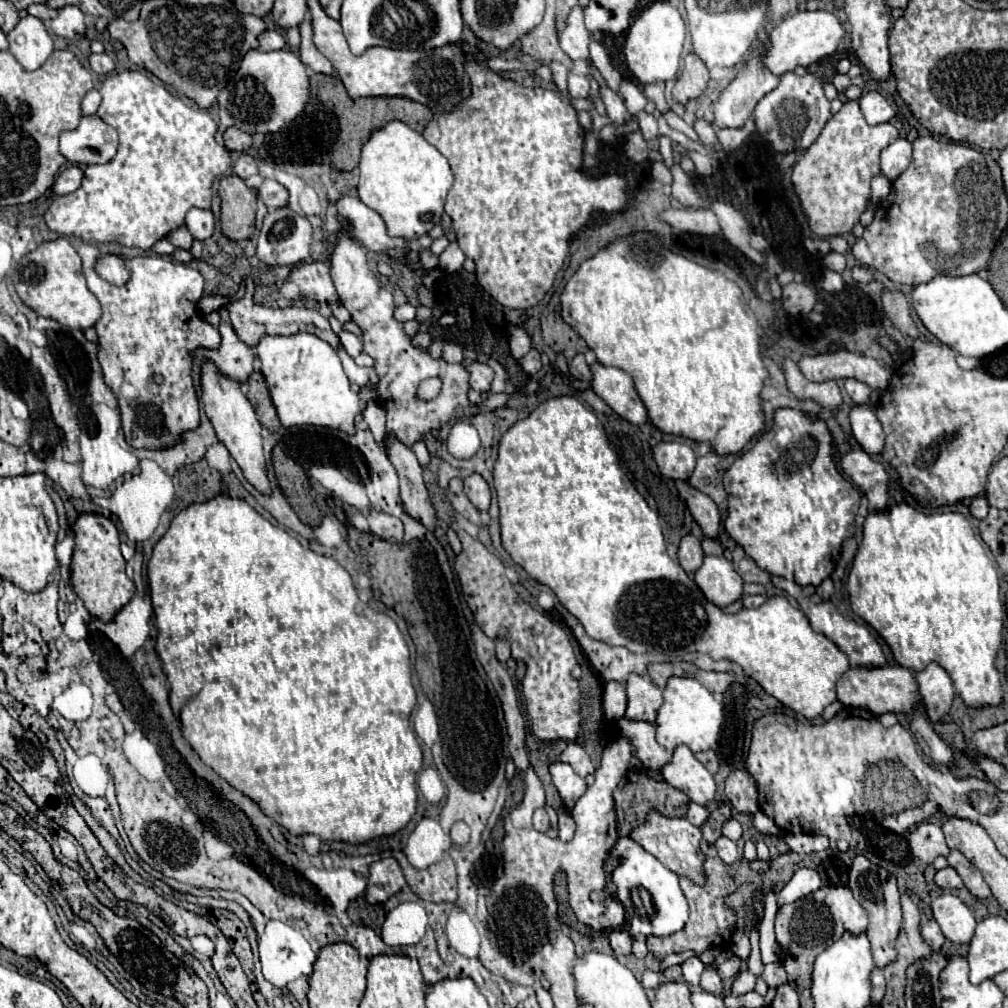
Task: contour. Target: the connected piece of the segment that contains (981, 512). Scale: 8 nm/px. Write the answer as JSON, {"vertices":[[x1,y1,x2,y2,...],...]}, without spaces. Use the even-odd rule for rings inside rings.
{"vertices":[[974,497,972,499,972,503,970,503,970,511,972,511,972,515,976,517,976,519,984,519,986,515,988,515,988,499,986,497]]}

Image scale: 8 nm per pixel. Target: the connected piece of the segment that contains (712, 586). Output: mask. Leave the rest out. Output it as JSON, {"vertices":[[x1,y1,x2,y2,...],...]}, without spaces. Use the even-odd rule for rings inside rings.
{"vertices":[[706,557,704,565,694,573,694,581,696,585,704,591,706,599,718,607,726,607,732,605,734,601,738,601,742,597,742,577,738,575,738,571,734,569,734,565,726,559,726,557]]}

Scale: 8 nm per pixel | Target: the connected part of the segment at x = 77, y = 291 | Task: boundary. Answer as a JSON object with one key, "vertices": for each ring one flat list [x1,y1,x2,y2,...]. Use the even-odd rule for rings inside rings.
{"vertices":[[64,237,42,243,34,251,24,255,16,267,14,285,16,285,20,299,30,309,66,327,88,329,88,327,94,327,102,315,98,299,86,287,86,279,82,273,82,261,76,249,72,247,72,243]]}

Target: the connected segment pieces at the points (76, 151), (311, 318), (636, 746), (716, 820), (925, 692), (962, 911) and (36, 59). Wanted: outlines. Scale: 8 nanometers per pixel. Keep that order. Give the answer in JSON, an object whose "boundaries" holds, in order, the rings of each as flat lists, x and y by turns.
{"boundaries":[[[82,115,80,125,60,133,60,153,76,165,108,163,116,155,118,133,98,115]],[[202,295,202,299,198,301,198,309,206,315,206,313,212,313,212,311,218,311,218,309,228,309,230,323,236,331,236,335,239,339,242,339,246,345,258,345,260,337,262,335,292,335,292,333,298,333,298,331,308,331,308,333,314,333,318,335,320,339,328,341,332,347,340,347,340,339,338,335,332,331,330,323,326,317,322,317,316,309,298,309,298,307,286,307,286,309,280,309,280,307,264,307,264,305,258,305,254,303,252,297,244,295,242,299,230,299,230,297,224,297,224,295]],[[622,717,622,719,618,719,618,727,620,727,622,737,626,737,632,743,632,751,644,767,660,771,670,761,672,755,656,743,652,723]],[[716,803,716,807,712,807,710,811,710,817,700,825,700,831,702,831,702,841,700,841,700,851,704,855,704,885,696,885,692,879,688,877,680,877,680,887,686,895,686,901,688,901,688,907,690,907,690,919,688,923,684,925,682,931,678,933,672,933,672,935,666,935,666,937,652,937,648,939,648,949,652,955,658,955,658,957,666,957,670,953,678,953,678,951,694,951,696,955,712,945,718,945,718,947,726,947,728,945,728,939,730,935,734,933,734,913,730,909,726,909,724,905,724,897,734,893,736,885,732,881,732,875,728,873,728,867,722,863,722,859,718,857,716,853,716,839,720,837,722,833,722,825,730,819,730,803]],[[930,663,926,669,916,673,916,679,930,721,940,721,948,713,956,695,956,691,952,691,950,675,938,663]],[[944,893,936,897,932,901,932,913,938,925,942,927,942,933,946,935,946,939,958,945,970,943,976,921,974,921,972,911,960,901,960,897,952,893]],[[26,15,18,21,18,25,8,33,8,41,10,41,10,53,28,71,38,69,54,51,52,37,48,35,44,21,32,15]]]}

